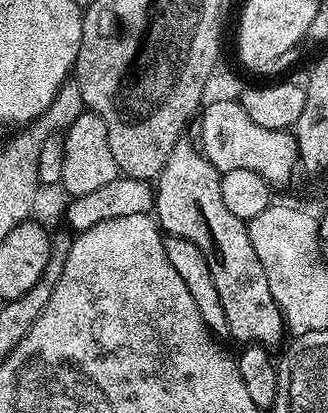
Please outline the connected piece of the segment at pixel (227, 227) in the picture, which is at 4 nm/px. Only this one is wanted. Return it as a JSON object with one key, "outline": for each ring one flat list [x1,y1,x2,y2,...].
{"outline":[[181,138,170,150,170,158,166,158,166,166,162,166,158,179,154,184,154,219,167,235,181,236,198,248,206,266,210,268,210,278,214,278,214,290,218,290,218,302,222,302,222,310,226,310,228,336,237,340,237,345,263,344,273,346,286,336,284,316,278,310,278,304,270,294,270,282,266,282,266,270,262,270,262,262,258,262,258,254,254,254,254,246,250,246,250,234,247,223,234,214,230,214,226,202,222,202,222,173,207,160,195,143]]}

